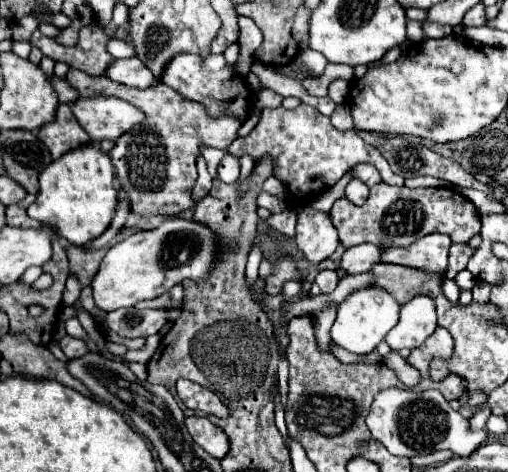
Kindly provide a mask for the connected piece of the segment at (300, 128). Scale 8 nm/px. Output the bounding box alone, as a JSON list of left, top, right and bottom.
[227,103,403,205]

